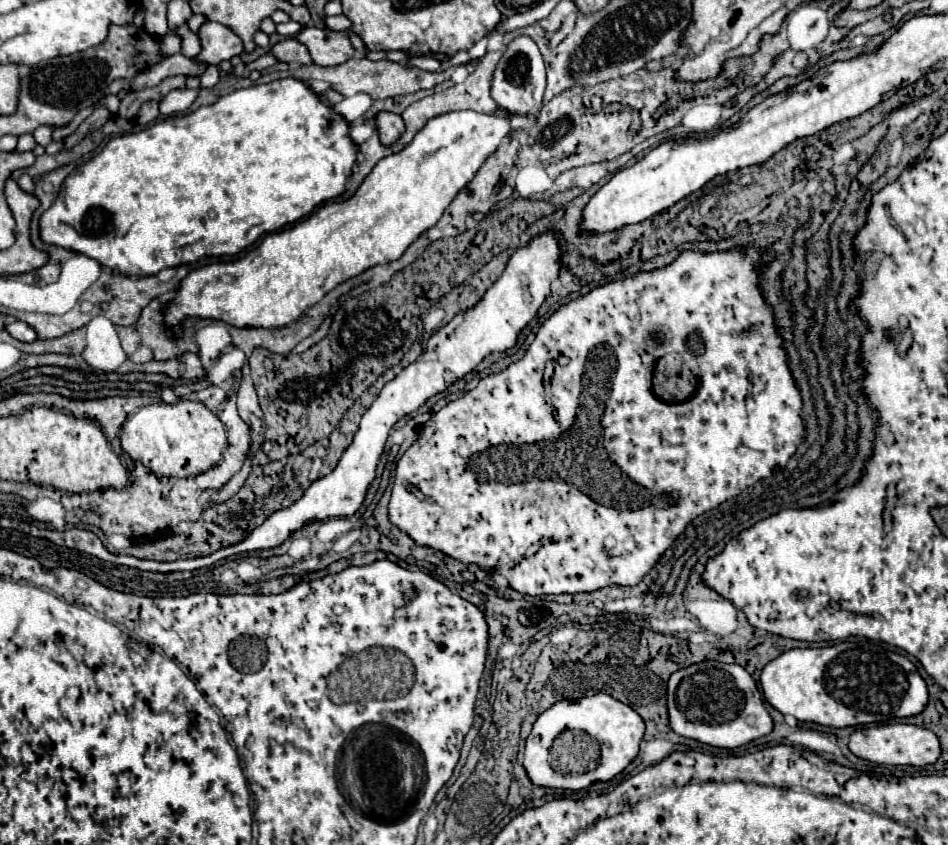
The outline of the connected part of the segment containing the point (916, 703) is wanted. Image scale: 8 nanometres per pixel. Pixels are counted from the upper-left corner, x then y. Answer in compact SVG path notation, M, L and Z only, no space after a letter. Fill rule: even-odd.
M846 640L824 648L788 650L764 666L760 684L764 698L784 716L790 714L800 722L816 722L830 728L846 728L872 722L884 724L892 718L916 716L926 708L928 702L928 688L916 666L900 652L872 640Z

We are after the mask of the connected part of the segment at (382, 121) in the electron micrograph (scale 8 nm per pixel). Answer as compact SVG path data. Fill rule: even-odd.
M378 112L376 114L376 126L378 126L378 136L384 146L394 144L400 134L404 132L404 122L398 114L394 112Z

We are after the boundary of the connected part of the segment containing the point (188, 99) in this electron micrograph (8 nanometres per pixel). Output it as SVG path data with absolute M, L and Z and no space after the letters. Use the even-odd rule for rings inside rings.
M172 90L166 98L160 100L160 114L162 116L172 116L178 112L184 112L190 108L190 104L196 100L198 90Z

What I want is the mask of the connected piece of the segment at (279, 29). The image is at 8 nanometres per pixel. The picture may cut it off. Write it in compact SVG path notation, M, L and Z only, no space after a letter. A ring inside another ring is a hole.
M292 20L276 25L276 32L285 37L295 37L301 29L302 26Z

